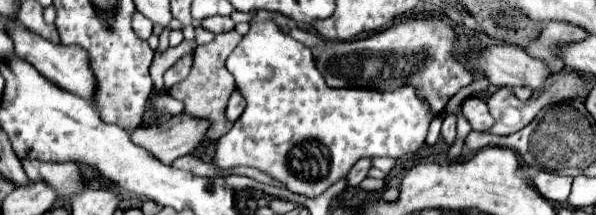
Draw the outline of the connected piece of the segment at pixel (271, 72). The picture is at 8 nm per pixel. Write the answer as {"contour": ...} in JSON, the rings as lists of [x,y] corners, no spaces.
{"contour":[[[274,21],[252,23],[250,31],[230,53],[226,69],[234,75],[236,89],[246,99],[246,109],[234,127],[216,141],[212,165],[222,171],[254,167],[296,195],[318,197],[336,181],[344,179],[352,165],[362,157],[402,157],[418,151],[424,145],[432,121],[428,107],[416,97],[412,85],[404,85],[396,91],[330,89],[316,69],[310,49],[280,31]]]}

